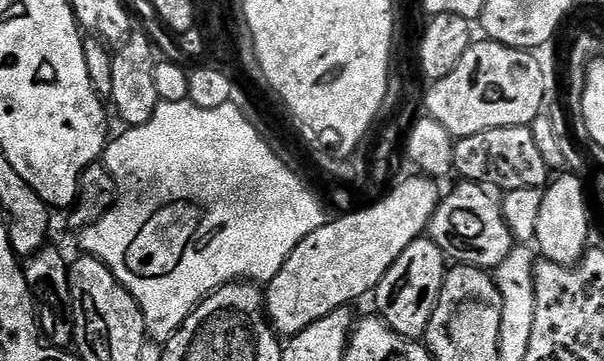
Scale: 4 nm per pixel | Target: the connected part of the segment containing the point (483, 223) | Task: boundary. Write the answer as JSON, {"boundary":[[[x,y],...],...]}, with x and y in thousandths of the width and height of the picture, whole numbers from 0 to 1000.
{"boundary":[[[773,501],[757,507],[757,518],[743,540],[740,532],[722,576],[712,620],[712,657],[732,687],[737,709],[755,715],[757,731],[818,745],[838,723],[851,681],[848,637],[834,609],[834,576],[806,515]]]}

